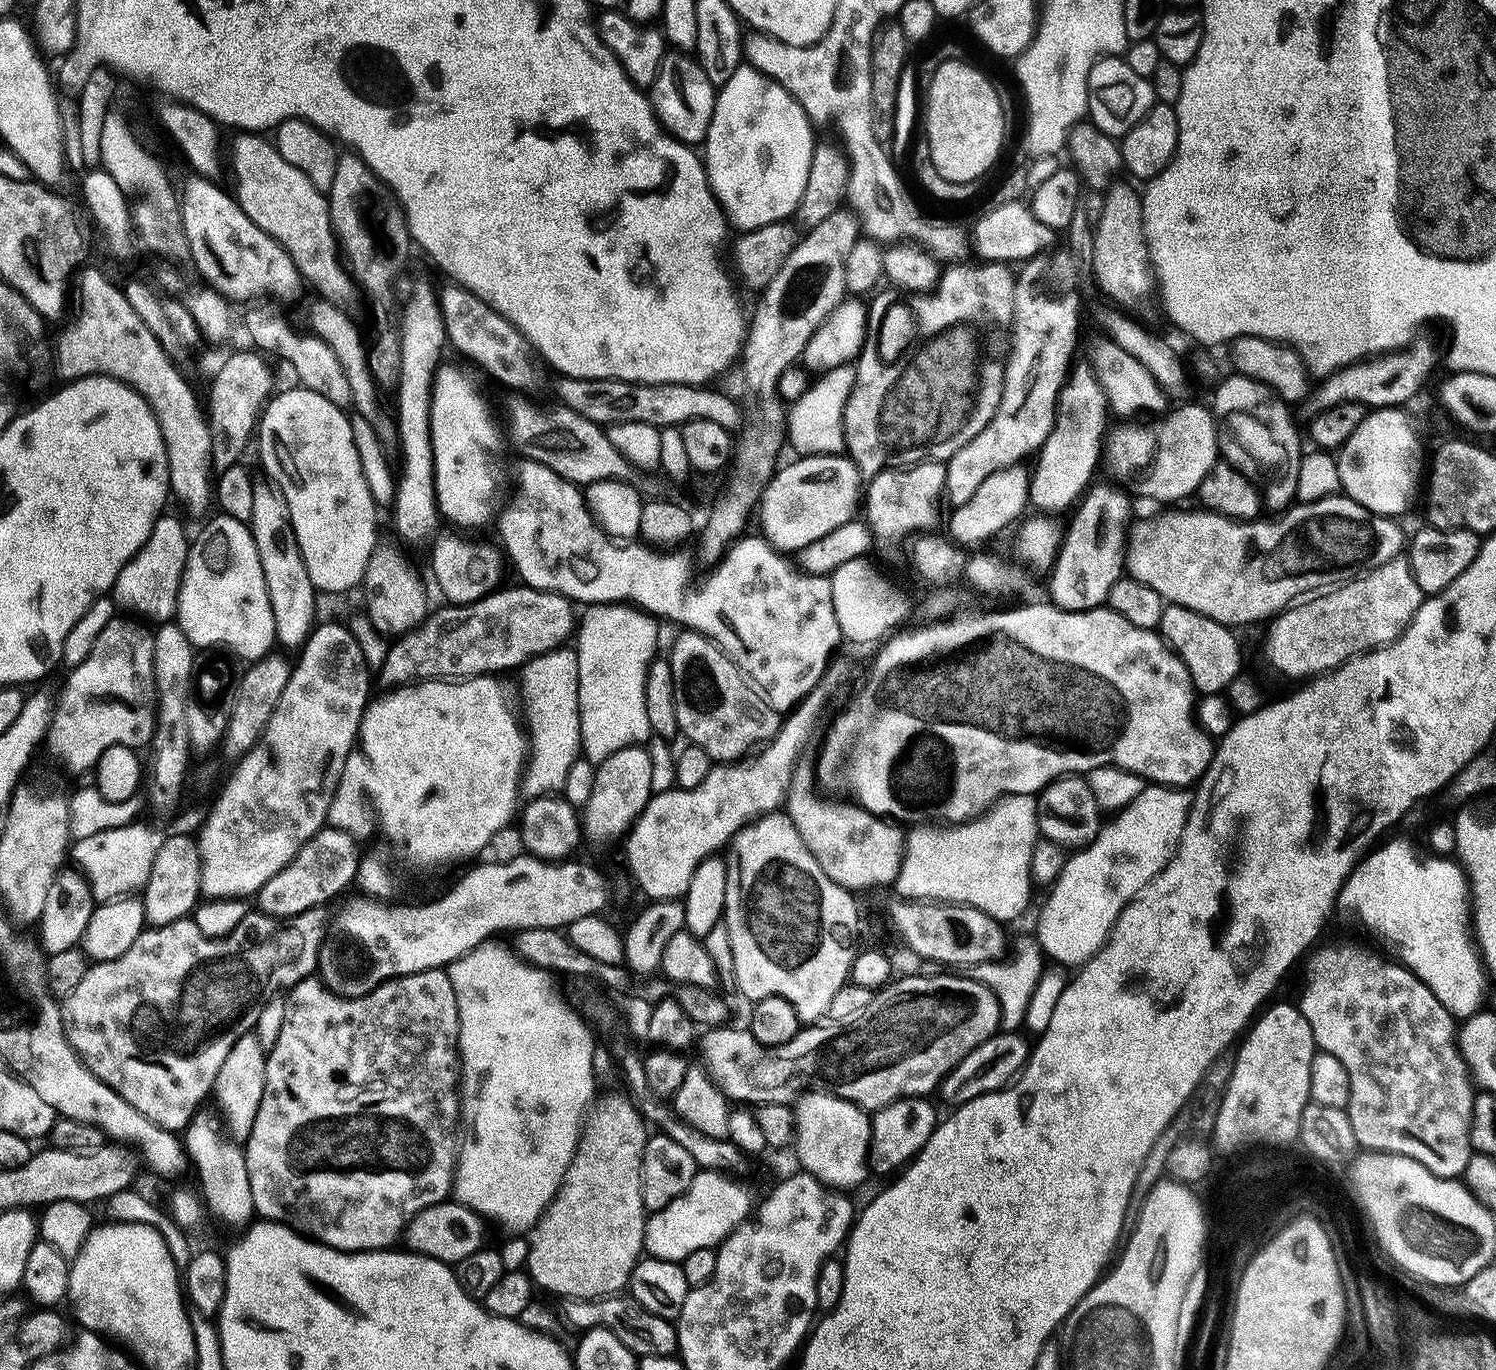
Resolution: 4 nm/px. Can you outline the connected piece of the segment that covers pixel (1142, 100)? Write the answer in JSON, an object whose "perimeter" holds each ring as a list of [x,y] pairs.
{"perimeter":[[[1101,57],[1090,70],[1089,121],[1108,137],[1122,140],[1158,102],[1152,82],[1139,77],[1123,57]]]}

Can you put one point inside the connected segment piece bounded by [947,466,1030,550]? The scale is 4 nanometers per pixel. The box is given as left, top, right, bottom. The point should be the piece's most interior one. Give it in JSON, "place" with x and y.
{"place":[1001,500]}

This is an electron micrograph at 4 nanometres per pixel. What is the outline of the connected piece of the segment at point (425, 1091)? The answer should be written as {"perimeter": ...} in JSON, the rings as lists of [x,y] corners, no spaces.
{"perimeter":[[[433,970],[386,982],[381,988],[374,990],[369,996],[364,996],[360,1000],[347,1000],[344,996],[334,995],[324,985],[324,981],[319,978],[309,978],[302,981],[296,988],[291,989],[289,996],[292,997],[287,997],[286,1000],[288,1009],[286,1010],[286,1026],[282,1026],[282,1038],[278,1038],[278,1046],[268,1052],[266,1090],[262,1098],[262,1106],[258,1110],[258,1122],[254,1122],[252,1137],[246,1141],[246,1166],[250,1170],[250,1190],[254,1190],[254,1206],[257,1213],[265,1221],[286,1224],[289,1228],[296,1229],[297,1232],[311,1238],[313,1241],[324,1244],[328,1248],[336,1248],[339,1252],[383,1252],[395,1249],[401,1243],[404,1231],[408,1229],[410,1221],[418,1214],[422,1214],[422,1210],[430,1210],[430,1206],[445,1203],[453,1195],[456,1187],[456,1170],[460,1167],[460,1153],[462,1151],[462,1139],[460,1140],[460,1124],[462,1128],[462,1059],[460,1056],[460,1015],[458,1014],[458,998],[454,994],[454,986],[450,982],[447,971]]]}

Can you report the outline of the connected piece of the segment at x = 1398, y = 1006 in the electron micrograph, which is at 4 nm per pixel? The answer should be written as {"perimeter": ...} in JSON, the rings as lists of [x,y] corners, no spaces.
{"perimeter":[[[1328,944],[1325,948],[1320,946],[1315,949],[1314,955],[1307,961],[1307,964],[1308,969],[1304,972],[1305,996],[1298,1000],[1298,1007],[1300,1013],[1306,1018],[1306,1022],[1310,1022],[1310,1026],[1314,1030],[1317,1049],[1338,1058],[1342,1062],[1342,1066],[1346,1066],[1346,1074],[1350,1074],[1352,1100],[1348,1103],[1346,1111],[1354,1126],[1357,1141],[1368,1150],[1383,1150],[1393,1152],[1396,1156],[1410,1158],[1422,1166],[1426,1166],[1426,1170],[1430,1170],[1439,1180],[1460,1180],[1464,1171],[1470,1166],[1474,1155],[1470,1142],[1470,1130],[1478,1088],[1469,1073],[1467,1062],[1460,1055],[1456,1017],[1449,1014],[1446,1006],[1442,1006],[1442,1002],[1438,1002],[1435,994],[1413,972],[1409,972],[1407,968],[1396,962],[1387,964],[1382,957],[1371,956],[1364,948],[1347,948],[1344,944]]]}

